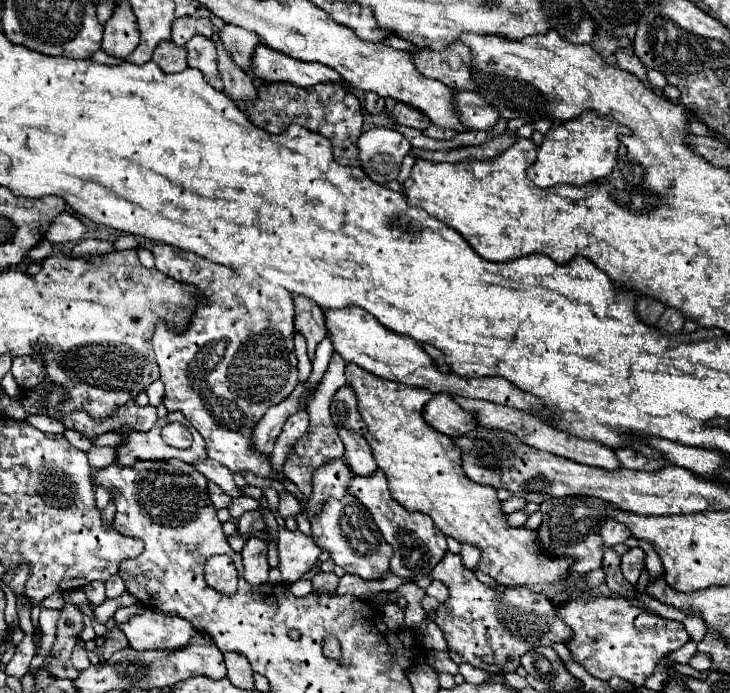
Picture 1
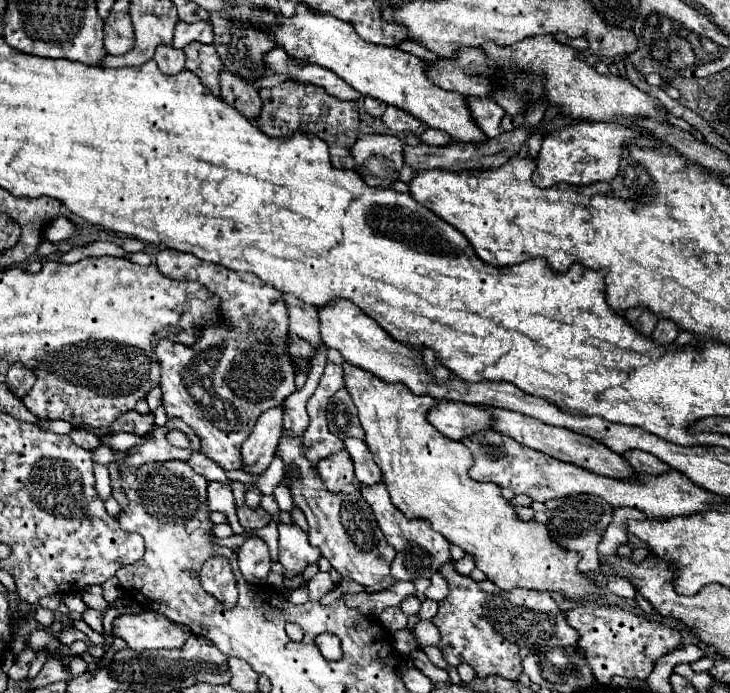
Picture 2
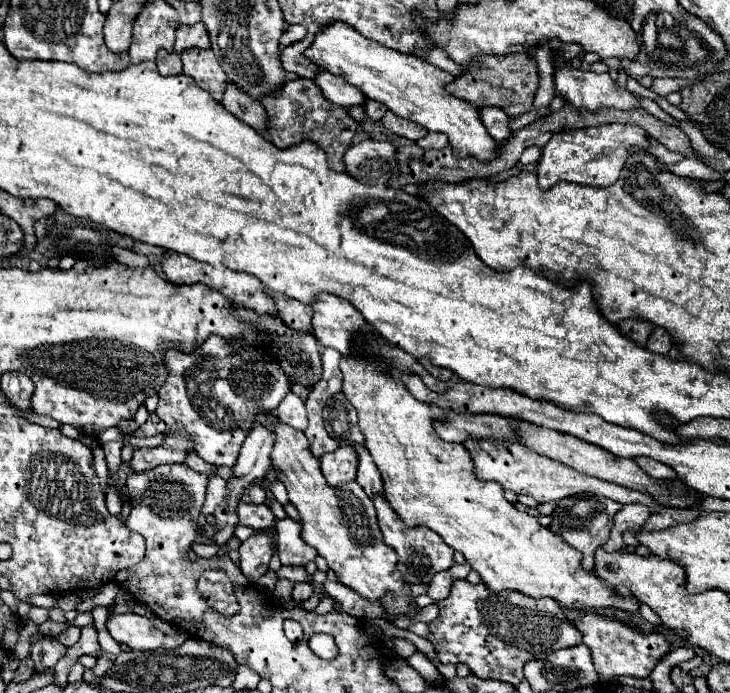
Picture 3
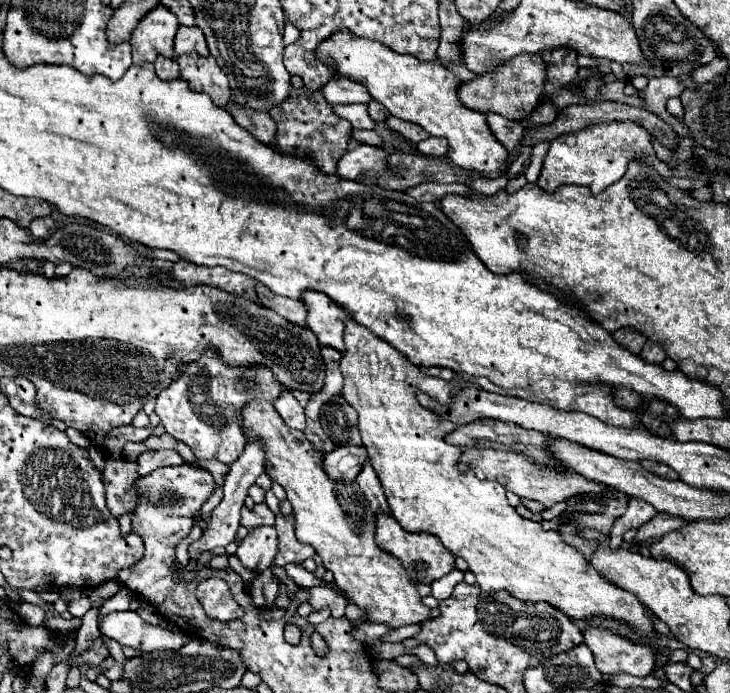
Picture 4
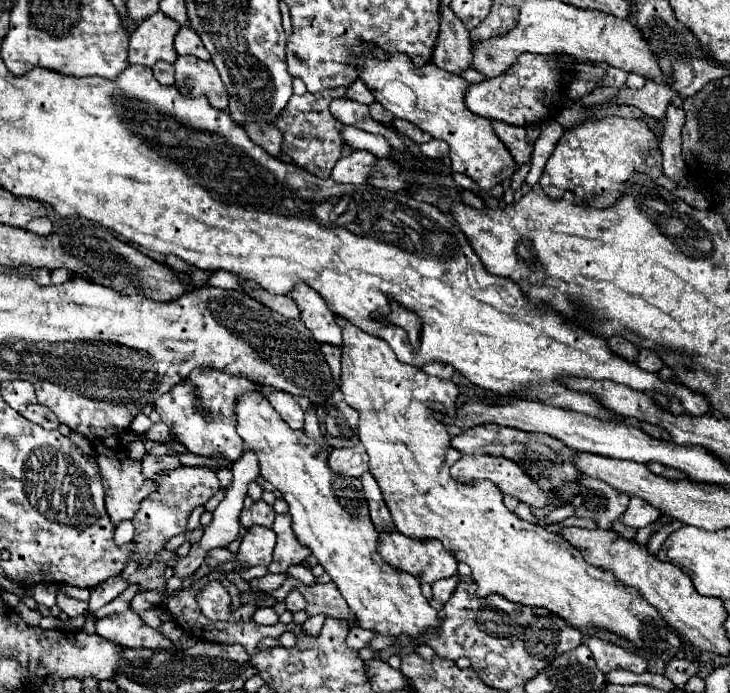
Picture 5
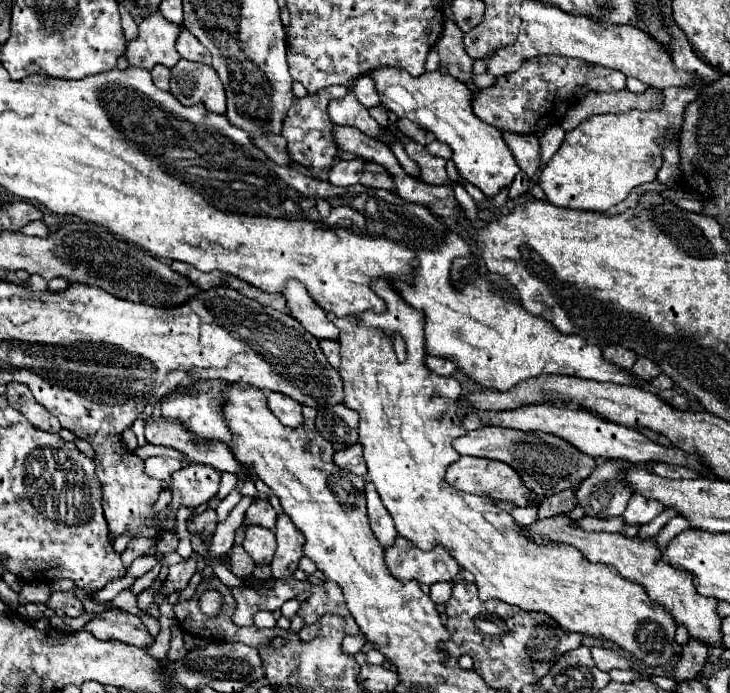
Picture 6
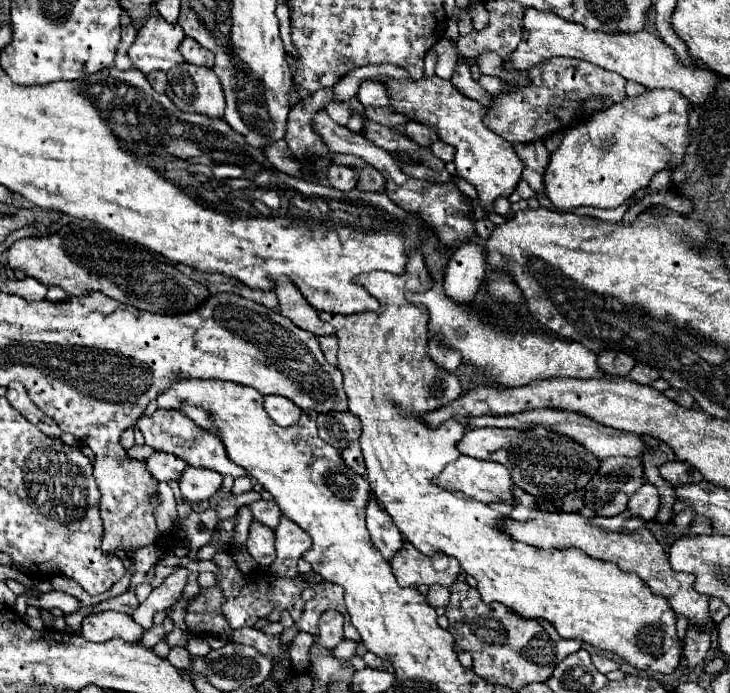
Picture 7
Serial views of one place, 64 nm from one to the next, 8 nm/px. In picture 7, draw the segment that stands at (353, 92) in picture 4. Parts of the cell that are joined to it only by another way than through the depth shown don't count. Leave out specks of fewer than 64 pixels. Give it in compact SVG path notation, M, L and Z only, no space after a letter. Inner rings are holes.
M364 80L358 88L358 100L364 106L388 106L386 90L376 80Z

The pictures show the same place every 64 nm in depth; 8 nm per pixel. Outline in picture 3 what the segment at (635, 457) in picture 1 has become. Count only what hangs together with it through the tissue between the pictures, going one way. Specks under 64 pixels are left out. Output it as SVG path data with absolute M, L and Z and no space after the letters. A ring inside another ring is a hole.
M636 456L636 458L632 458L642 470L646 470L648 472L648 476L652 476L652 478L656 478L656 480L660 480L660 478L676 478L676 472L670 468L670 466L666 466L666 464L662 464L662 462L658 462L658 460L654 460L654 458L648 458L648 456Z

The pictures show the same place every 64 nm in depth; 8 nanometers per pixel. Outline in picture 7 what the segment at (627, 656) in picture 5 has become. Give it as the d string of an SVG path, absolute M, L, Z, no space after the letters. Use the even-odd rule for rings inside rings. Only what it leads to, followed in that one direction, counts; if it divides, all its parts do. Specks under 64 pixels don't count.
M594 654L594 656L592 656L592 662L594 662L594 666L596 666L602 674L608 674L608 672L612 672L612 670L620 668L620 664L618 664L618 662L610 660L610 658L608 658L608 656L604 656L604 654Z

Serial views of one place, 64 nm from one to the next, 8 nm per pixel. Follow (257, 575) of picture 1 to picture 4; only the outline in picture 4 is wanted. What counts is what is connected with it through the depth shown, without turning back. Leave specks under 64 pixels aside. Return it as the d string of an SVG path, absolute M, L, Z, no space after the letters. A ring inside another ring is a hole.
M260 526L250 530L250 534L240 542L236 556L242 566L252 572L264 572L270 568L278 552L278 536L274 526Z

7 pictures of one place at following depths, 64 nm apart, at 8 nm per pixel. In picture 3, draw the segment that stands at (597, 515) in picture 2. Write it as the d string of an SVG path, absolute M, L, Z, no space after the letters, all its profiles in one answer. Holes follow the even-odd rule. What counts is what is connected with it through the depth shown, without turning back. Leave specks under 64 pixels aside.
M588 494L564 498L560 504L562 506L558 506L558 508L562 508L562 514L558 514L558 518L562 520L564 528L554 528L554 524L552 524L550 530L560 534L566 544L570 544L572 548L576 548L576 550L580 550L584 554L584 560L582 560L584 570L594 570L594 552L596 552L598 546L602 546L608 540L608 532L610 532L612 522L614 522L614 514L622 506L618 502L614 502L614 500L588 496Z

